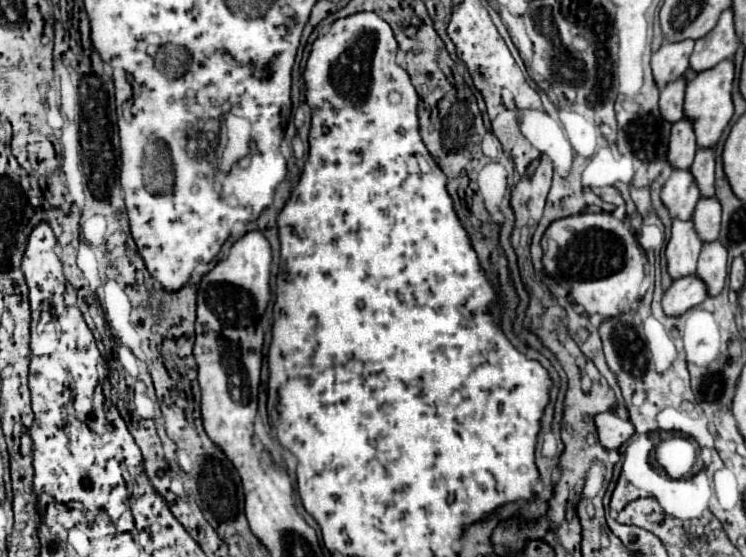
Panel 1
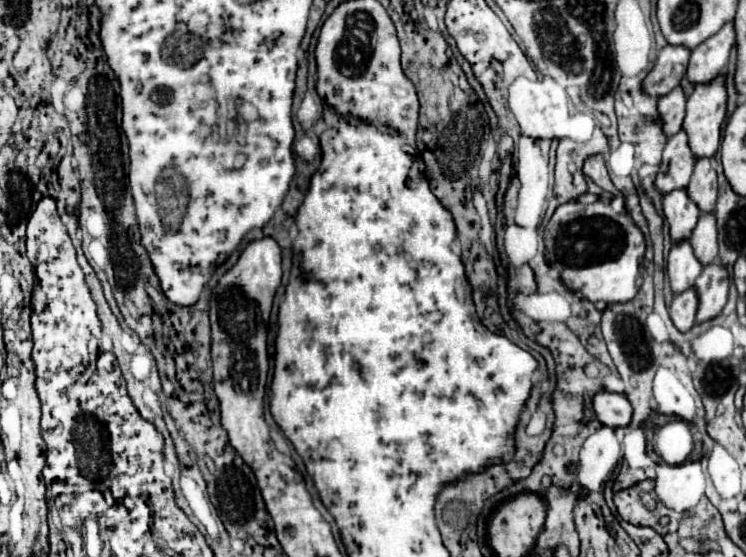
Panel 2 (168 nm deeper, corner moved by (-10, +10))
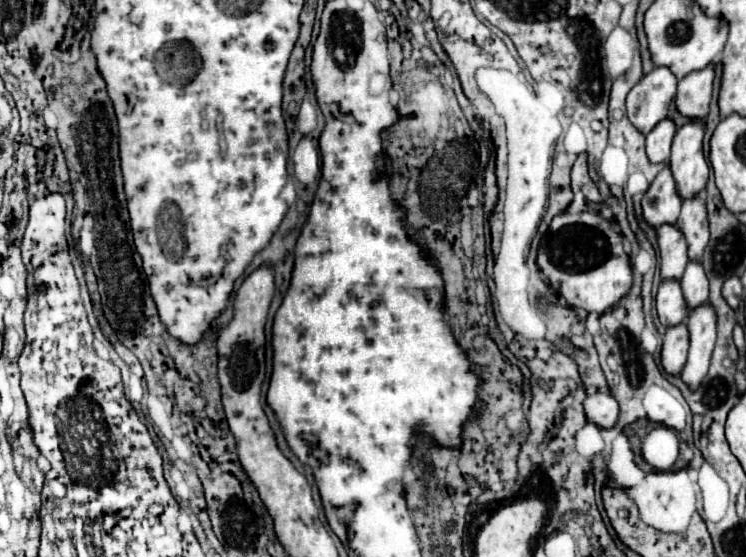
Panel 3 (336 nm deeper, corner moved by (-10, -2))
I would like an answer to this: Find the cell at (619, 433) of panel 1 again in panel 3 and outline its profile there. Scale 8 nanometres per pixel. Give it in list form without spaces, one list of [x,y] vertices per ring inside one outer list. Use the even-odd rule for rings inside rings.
[[[597,392],[593,396],[587,396],[585,402],[585,414],[587,414],[587,420],[597,424],[599,428],[613,428],[619,420],[619,404],[617,400],[607,394],[607,392]]]

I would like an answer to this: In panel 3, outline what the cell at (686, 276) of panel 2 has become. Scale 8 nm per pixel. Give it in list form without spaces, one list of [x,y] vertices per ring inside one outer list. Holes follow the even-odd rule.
[[[663,280],[657,292],[657,314],[663,326],[675,326],[687,318],[687,300],[679,280]]]

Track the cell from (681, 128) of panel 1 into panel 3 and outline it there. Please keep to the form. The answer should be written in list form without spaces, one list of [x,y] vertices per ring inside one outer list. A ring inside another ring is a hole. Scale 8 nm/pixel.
[[[665,166],[657,178],[653,180],[651,188],[643,196],[643,216],[651,226],[661,226],[661,224],[675,224],[681,212],[683,198],[677,192],[675,178],[671,174],[671,168]]]

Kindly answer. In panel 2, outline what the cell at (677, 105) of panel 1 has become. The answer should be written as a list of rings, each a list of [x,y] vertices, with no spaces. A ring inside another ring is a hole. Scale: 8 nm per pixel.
[[[681,86],[661,96],[657,108],[659,108],[659,118],[663,120],[663,134],[667,138],[675,136],[675,132],[681,130],[681,124],[685,118],[685,96],[683,96]]]

